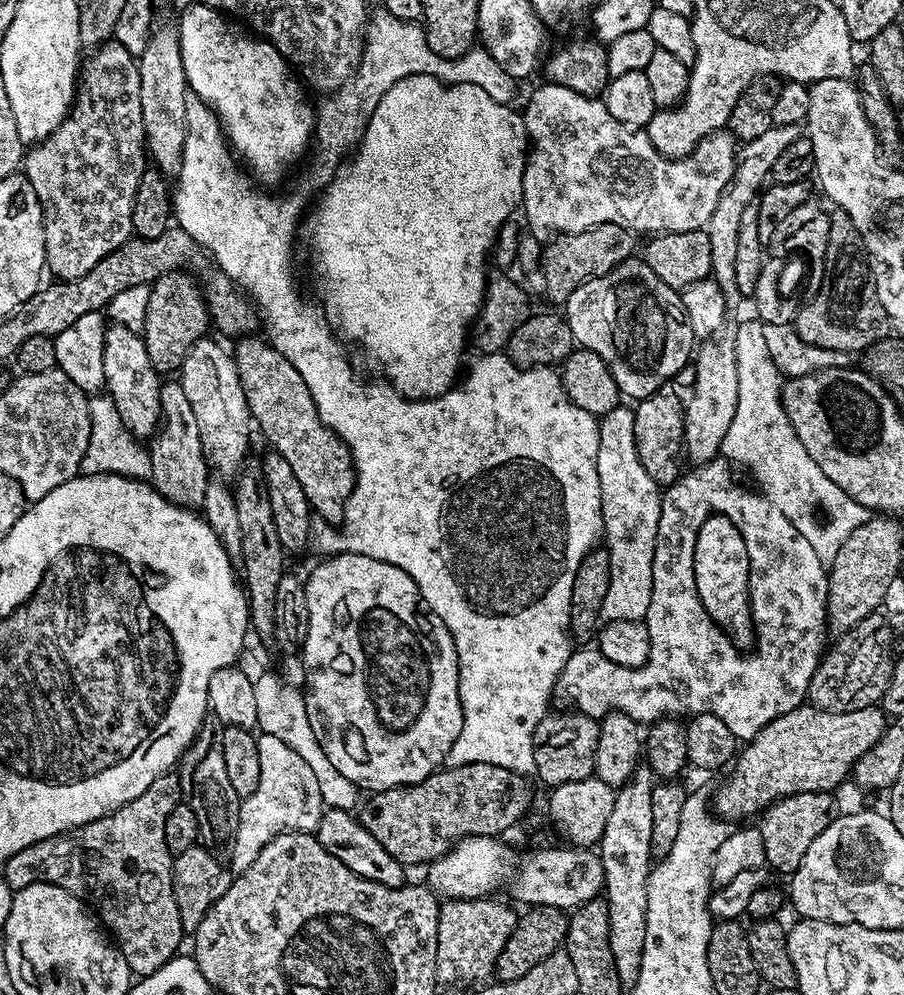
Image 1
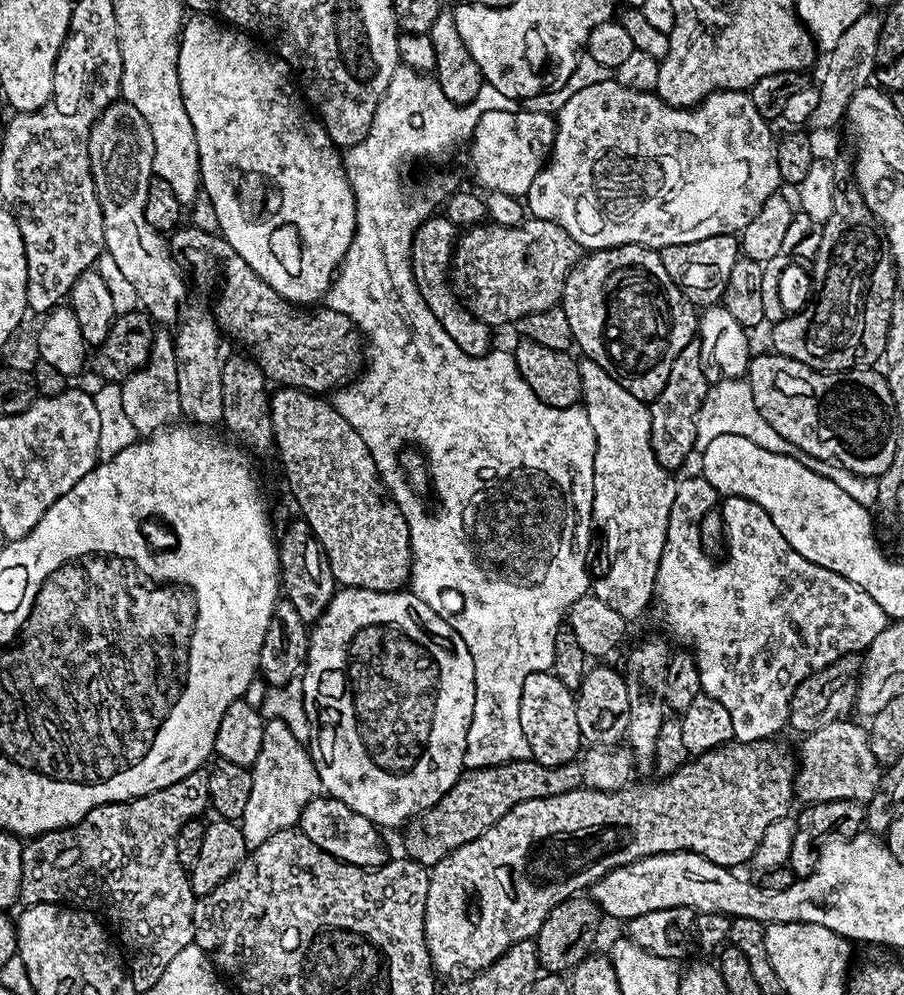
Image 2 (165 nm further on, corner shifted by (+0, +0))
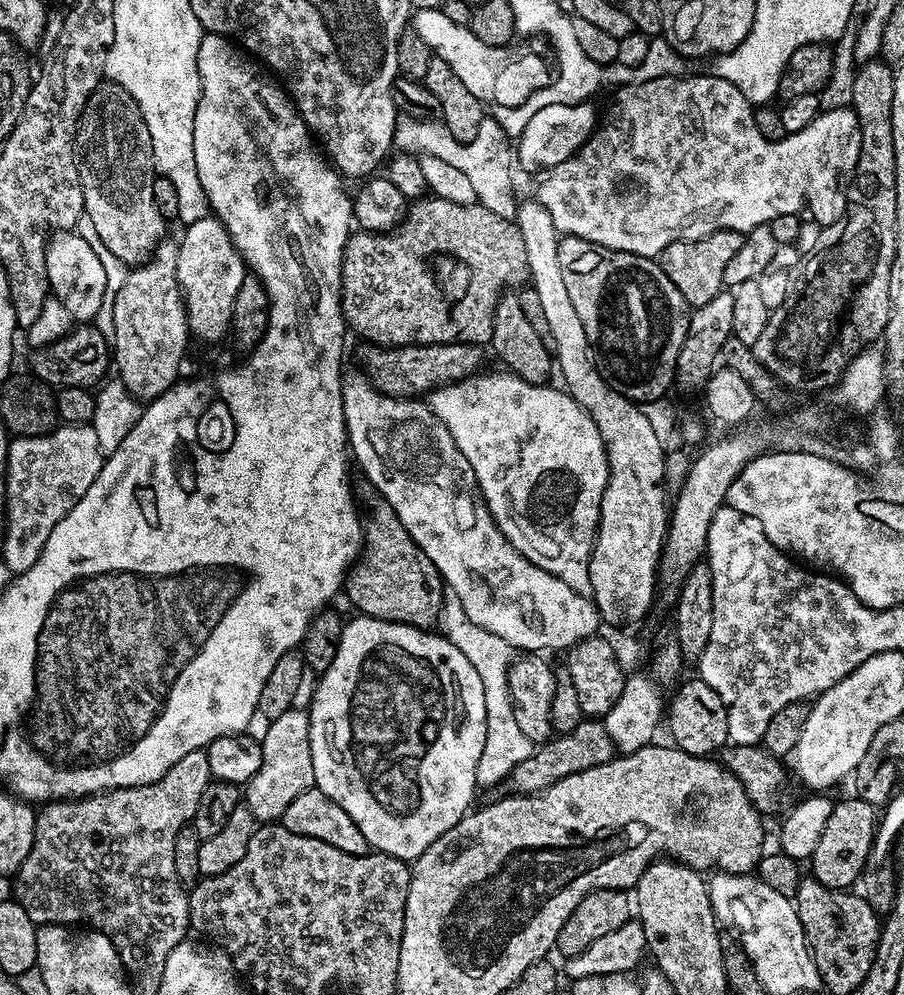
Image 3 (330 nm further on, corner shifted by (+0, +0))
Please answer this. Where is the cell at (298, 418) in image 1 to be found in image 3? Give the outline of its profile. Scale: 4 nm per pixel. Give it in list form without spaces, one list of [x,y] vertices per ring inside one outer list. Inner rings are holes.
[[[371,494],[362,504],[368,507],[363,521],[364,542],[355,564],[346,577],[346,596],[357,613],[409,624],[415,628],[432,630],[437,627],[446,597],[446,585],[440,572],[422,554],[422,550],[410,538],[406,526],[394,514],[383,496]]]

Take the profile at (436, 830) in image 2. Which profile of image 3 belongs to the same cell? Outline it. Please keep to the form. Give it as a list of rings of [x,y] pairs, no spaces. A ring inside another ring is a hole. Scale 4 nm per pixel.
[[[585,718],[574,730],[557,735],[547,744],[537,747],[526,762],[520,762],[509,774],[506,784],[513,793],[535,794],[544,792],[550,786],[562,782],[562,778],[570,778],[570,774],[578,774],[582,770],[590,770],[590,766],[602,766],[617,755],[614,742],[606,732],[603,719]]]

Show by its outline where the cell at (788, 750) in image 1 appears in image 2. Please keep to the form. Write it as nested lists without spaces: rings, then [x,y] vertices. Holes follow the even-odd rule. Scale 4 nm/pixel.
[[[775,739],[755,740],[749,744],[729,742],[723,744],[721,748],[703,752],[700,756],[689,759],[676,773],[653,779],[651,782],[633,783],[629,787],[619,788],[617,792],[599,792],[593,788],[581,786],[566,794],[558,794],[554,798],[538,798],[514,806],[502,818],[498,818],[498,822],[494,822],[494,826],[490,826],[490,830],[486,830],[486,834],[474,838],[474,842],[466,842],[466,846],[458,846],[458,850],[446,854],[446,858],[442,858],[436,864],[431,865],[428,874],[428,889],[426,890],[424,933],[426,934],[426,946],[432,959],[433,969],[441,977],[443,977],[442,975],[452,976],[455,972],[460,971],[468,972],[464,974],[483,972],[510,946],[514,946],[523,940],[535,938],[538,930],[542,930],[542,922],[546,922],[546,918],[550,914],[550,910],[554,910],[554,906],[591,889],[593,882],[605,876],[610,870],[614,870],[618,866],[626,866],[630,862],[641,860],[647,856],[662,854],[663,852],[693,852],[694,854],[702,854],[702,858],[706,858],[723,868],[736,870],[739,869],[739,864],[747,865],[752,859],[754,850],[758,850],[758,842],[762,838],[766,826],[770,826],[770,822],[785,819],[789,815],[788,807],[791,806],[792,802],[794,803],[793,784],[797,761],[791,751],[788,753],[782,745],[776,743]]]

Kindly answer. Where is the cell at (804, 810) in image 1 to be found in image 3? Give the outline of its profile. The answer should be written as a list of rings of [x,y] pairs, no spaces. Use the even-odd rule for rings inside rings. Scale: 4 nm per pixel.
[[[851,798],[833,803],[830,818],[822,829],[822,838],[818,838],[818,846],[814,846],[814,854],[810,858],[812,864],[811,879],[822,882],[822,886],[837,890],[848,890],[859,881],[870,854],[870,846],[876,837],[878,827],[877,805],[859,798]]]

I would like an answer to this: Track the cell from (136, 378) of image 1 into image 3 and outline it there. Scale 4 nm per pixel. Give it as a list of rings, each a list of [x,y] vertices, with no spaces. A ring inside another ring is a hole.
[[[69,230],[55,233],[49,239],[44,253],[48,286],[55,299],[61,300],[66,310],[70,310],[73,321],[95,321],[98,310],[102,310],[102,302],[109,299],[110,295],[107,292],[106,270],[102,267],[98,254],[94,254],[93,247],[76,230]]]

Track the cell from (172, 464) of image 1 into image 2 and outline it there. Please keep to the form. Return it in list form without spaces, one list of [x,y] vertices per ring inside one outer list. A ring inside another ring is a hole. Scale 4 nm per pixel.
[[[160,330],[152,337],[150,358],[137,372],[131,372],[119,385],[122,394],[122,407],[130,422],[134,422],[134,430],[141,437],[148,438],[165,428],[175,425],[181,419],[180,402],[178,400],[178,366],[176,365],[176,345],[167,331]]]

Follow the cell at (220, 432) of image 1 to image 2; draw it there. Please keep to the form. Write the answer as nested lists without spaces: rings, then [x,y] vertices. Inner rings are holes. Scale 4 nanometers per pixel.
[[[122,98],[106,106],[102,115],[92,124],[88,139],[88,157],[92,167],[94,190],[98,194],[100,208],[104,211],[104,251],[114,258],[118,270],[122,270],[122,274],[130,281],[130,286],[134,286],[139,307],[147,312],[157,325],[175,325],[182,316],[186,288],[183,278],[180,277],[181,265],[169,241],[158,230],[154,230],[150,222],[146,222],[146,190],[154,175],[154,138],[150,134],[150,126],[146,126],[146,118],[142,118],[142,114],[138,114],[138,110],[134,110],[134,106],[130,106]]]

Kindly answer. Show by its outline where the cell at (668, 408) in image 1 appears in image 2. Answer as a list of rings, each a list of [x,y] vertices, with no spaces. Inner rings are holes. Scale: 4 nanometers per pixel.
[[[694,338],[674,358],[674,366],[670,366],[670,378],[666,378],[666,386],[662,394],[651,401],[650,411],[650,442],[654,454],[662,467],[677,470],[684,464],[684,459],[692,452],[692,447],[698,443],[696,435],[696,417],[708,396],[710,387],[706,374],[702,374],[702,358],[700,357],[700,342]]]

